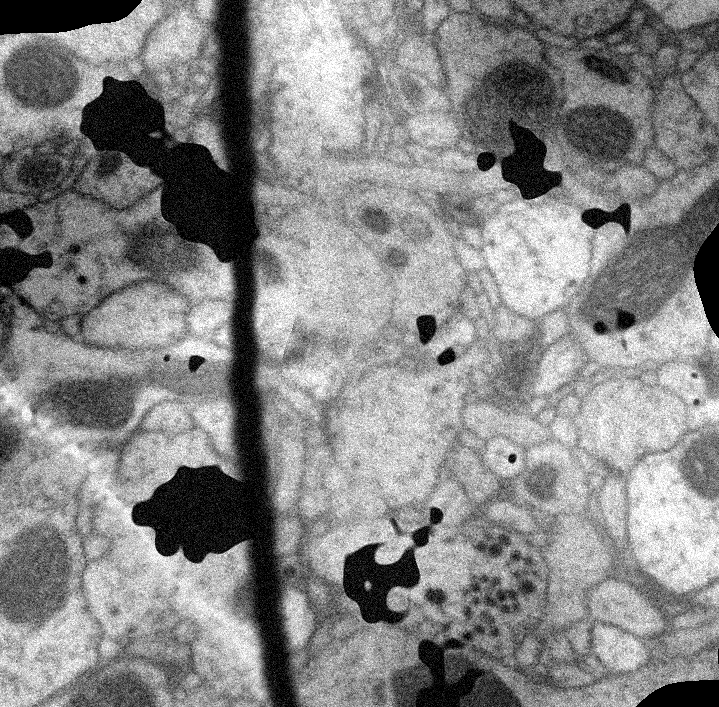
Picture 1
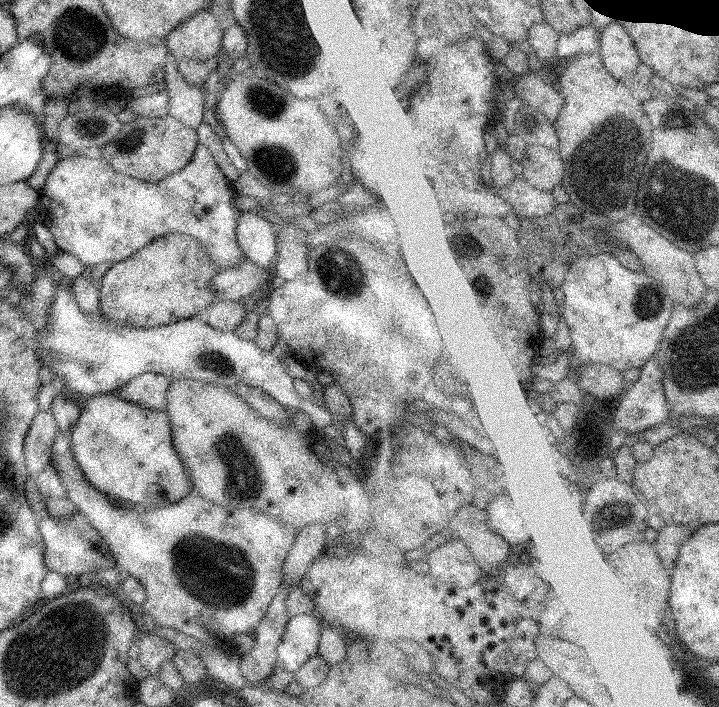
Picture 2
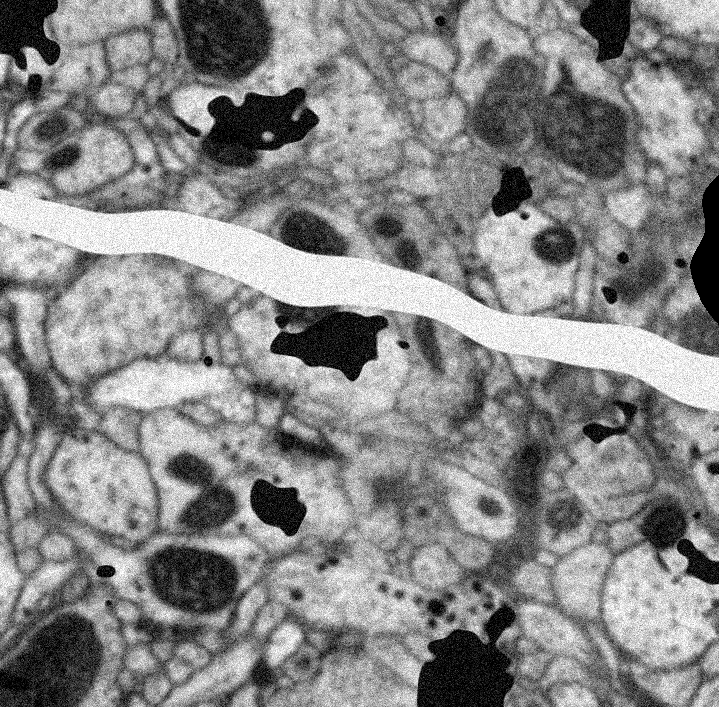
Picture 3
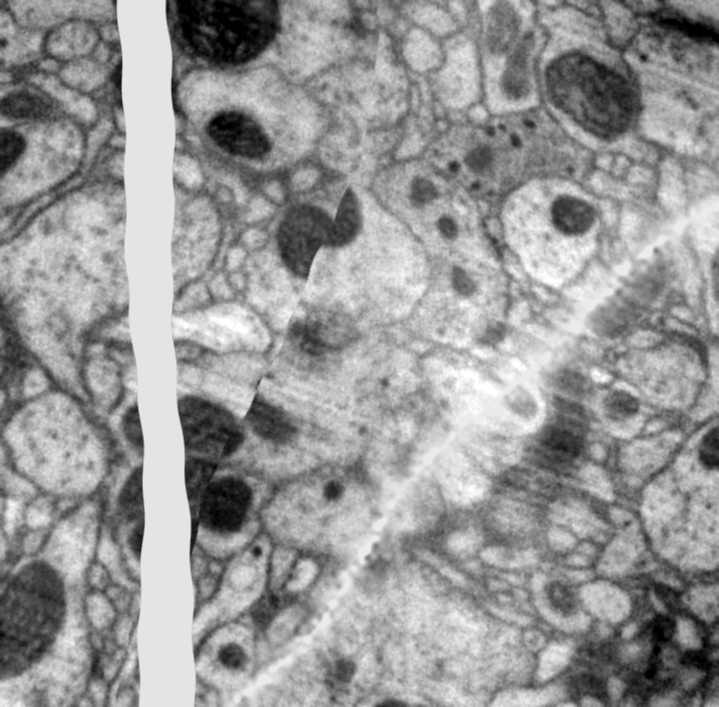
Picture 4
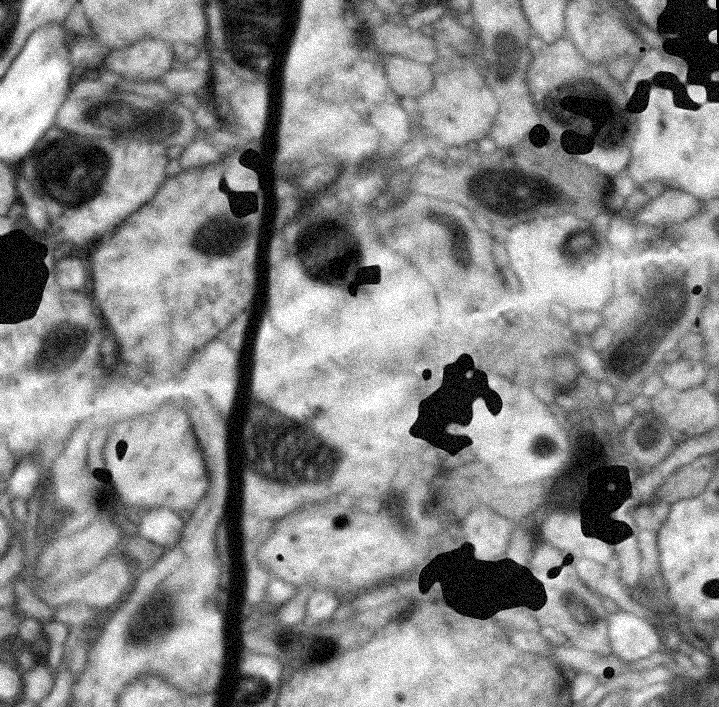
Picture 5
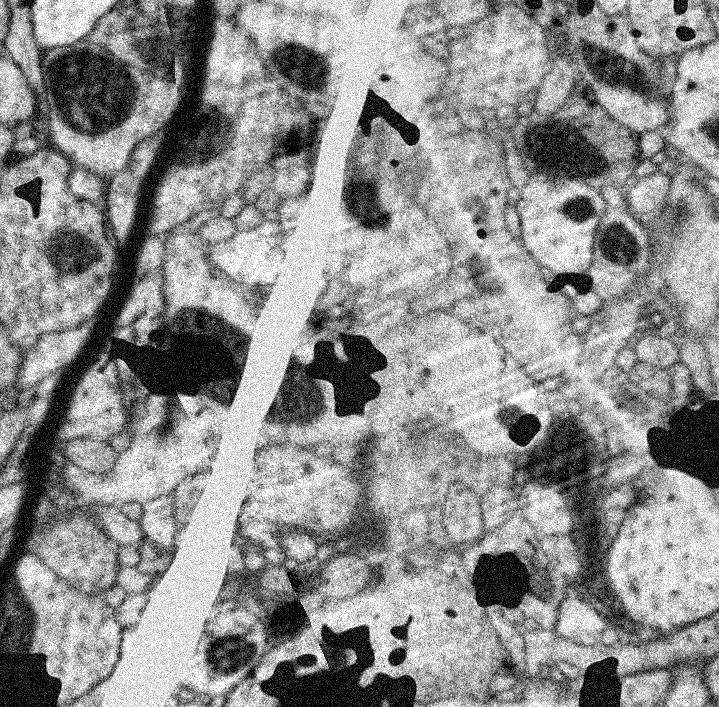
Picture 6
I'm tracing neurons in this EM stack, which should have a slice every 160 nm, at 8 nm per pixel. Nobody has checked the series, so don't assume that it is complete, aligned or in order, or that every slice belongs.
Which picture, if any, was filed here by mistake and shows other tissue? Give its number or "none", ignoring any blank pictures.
none

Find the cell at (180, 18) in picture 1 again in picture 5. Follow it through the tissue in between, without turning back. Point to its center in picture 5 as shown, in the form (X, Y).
(147, 61)

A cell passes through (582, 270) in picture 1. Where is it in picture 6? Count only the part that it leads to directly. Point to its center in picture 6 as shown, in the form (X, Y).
(561, 217)

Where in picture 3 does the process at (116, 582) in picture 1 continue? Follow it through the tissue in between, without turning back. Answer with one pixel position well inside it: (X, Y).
(49, 576)

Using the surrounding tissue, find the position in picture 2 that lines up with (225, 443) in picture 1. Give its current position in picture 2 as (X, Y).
(189, 423)

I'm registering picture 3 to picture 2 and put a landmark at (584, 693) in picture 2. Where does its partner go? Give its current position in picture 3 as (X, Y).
(582, 668)

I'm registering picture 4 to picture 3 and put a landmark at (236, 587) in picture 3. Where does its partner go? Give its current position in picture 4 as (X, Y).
(255, 514)

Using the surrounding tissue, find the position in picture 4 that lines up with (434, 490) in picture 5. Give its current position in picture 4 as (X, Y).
(396, 468)

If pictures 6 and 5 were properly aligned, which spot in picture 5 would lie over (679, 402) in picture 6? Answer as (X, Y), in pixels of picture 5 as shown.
(714, 425)

